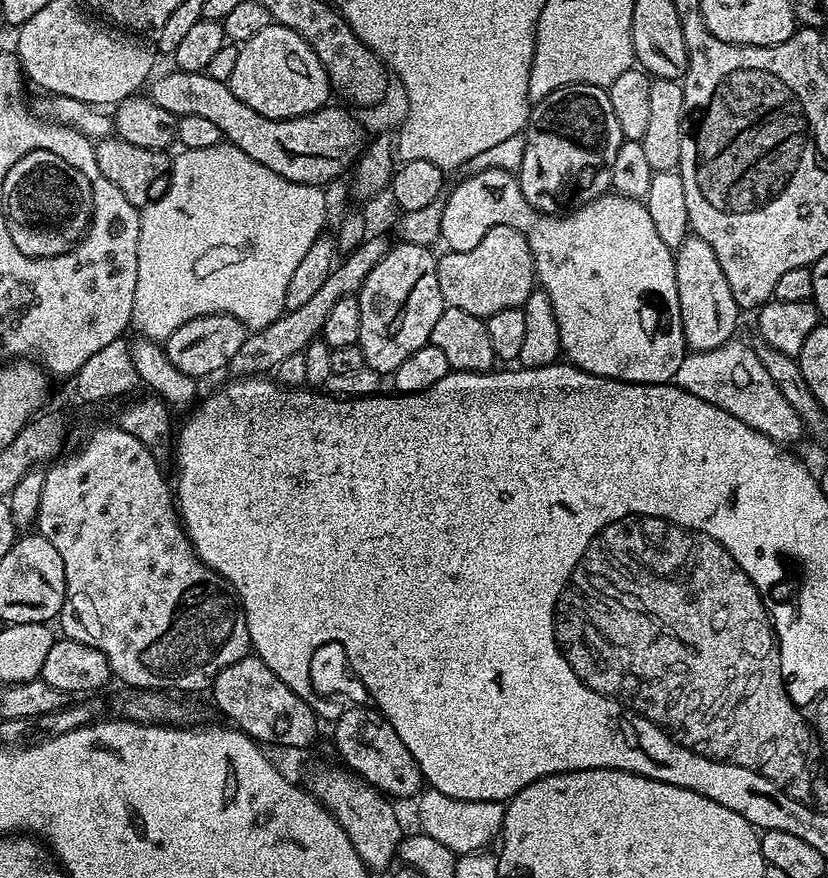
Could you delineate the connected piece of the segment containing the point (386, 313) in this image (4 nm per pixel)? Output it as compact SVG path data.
M393 243L388 249L388 253L366 274L366 282L358 293L360 305L362 306L362 330L360 331L360 349L364 355L365 365L379 372L391 374L414 354L414 350L422 350L432 339L434 322L442 314L446 306L442 298L442 290L438 290L438 270L436 262L437 253L432 253L431 247L423 244L401 244Z

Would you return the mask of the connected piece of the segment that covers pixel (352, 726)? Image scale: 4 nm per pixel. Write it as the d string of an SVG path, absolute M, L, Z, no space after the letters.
M368 707L346 708L345 712L335 719L334 727L336 727L336 748L340 751L341 758L345 760L343 763L361 780L365 780L389 798L420 796L425 782L418 762L414 754L406 750L402 738L398 738L394 726L390 726L390 722L382 713Z

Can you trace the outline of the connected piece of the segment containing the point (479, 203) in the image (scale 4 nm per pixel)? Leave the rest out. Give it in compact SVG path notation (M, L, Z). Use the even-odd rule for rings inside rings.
M487 168L484 172L473 172L465 175L465 180L452 192L452 197L447 197L444 213L442 214L441 233L445 237L452 236L453 245L478 246L482 238L486 238L486 230L494 226L514 226L530 242L530 250L536 267L536 279L539 287L550 298L550 306L554 306L554 318L558 318L558 334L560 335L560 350L566 357L567 363L583 372L589 372L595 376L605 376L611 380L625 380L631 384L667 384L675 381L678 374L678 366L682 366L686 355L684 343L684 327L682 326L682 314L678 302L678 282L676 281L676 257L673 249L658 238L658 230L654 230L654 221L650 219L650 210L646 210L643 199L635 200L629 196L619 194L605 194L597 200L591 200L567 214L549 214L539 212L534 206L526 202L526 198L520 189L520 181L513 173L501 168Z

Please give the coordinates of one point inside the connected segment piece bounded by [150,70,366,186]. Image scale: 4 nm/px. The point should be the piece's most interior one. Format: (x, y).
(315, 149)

